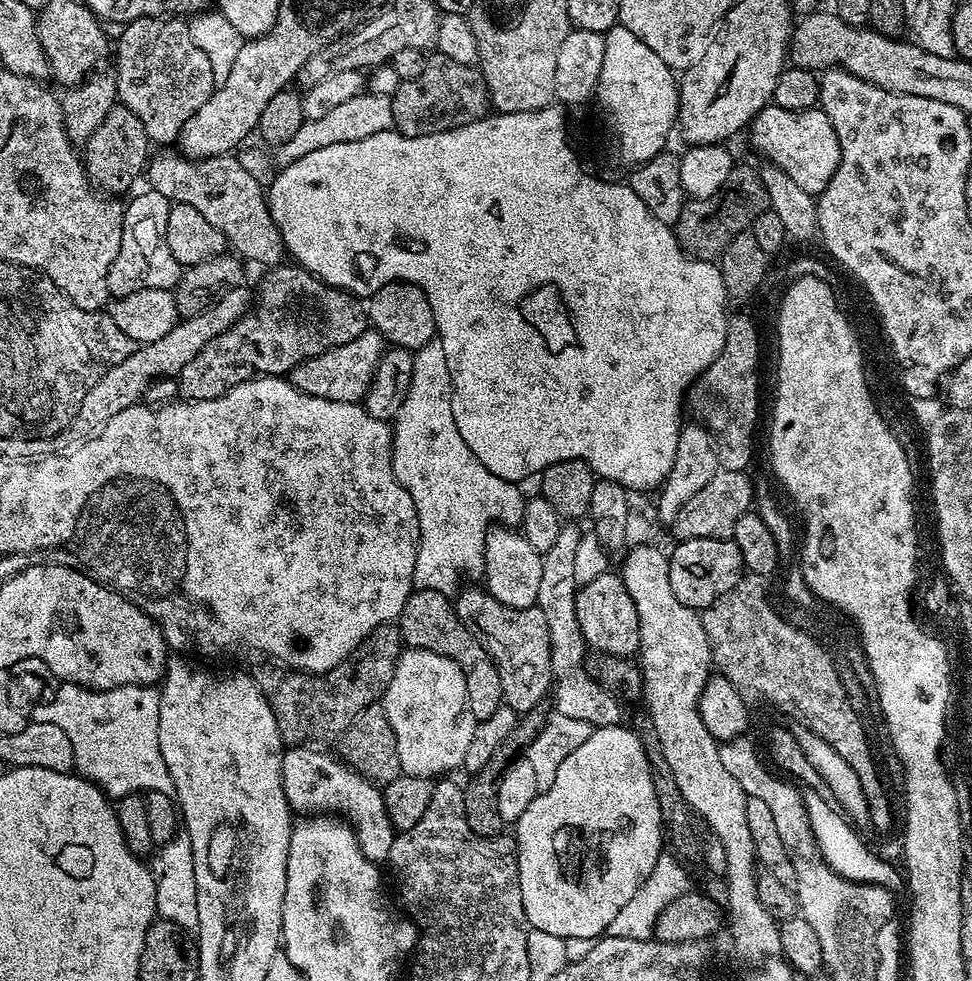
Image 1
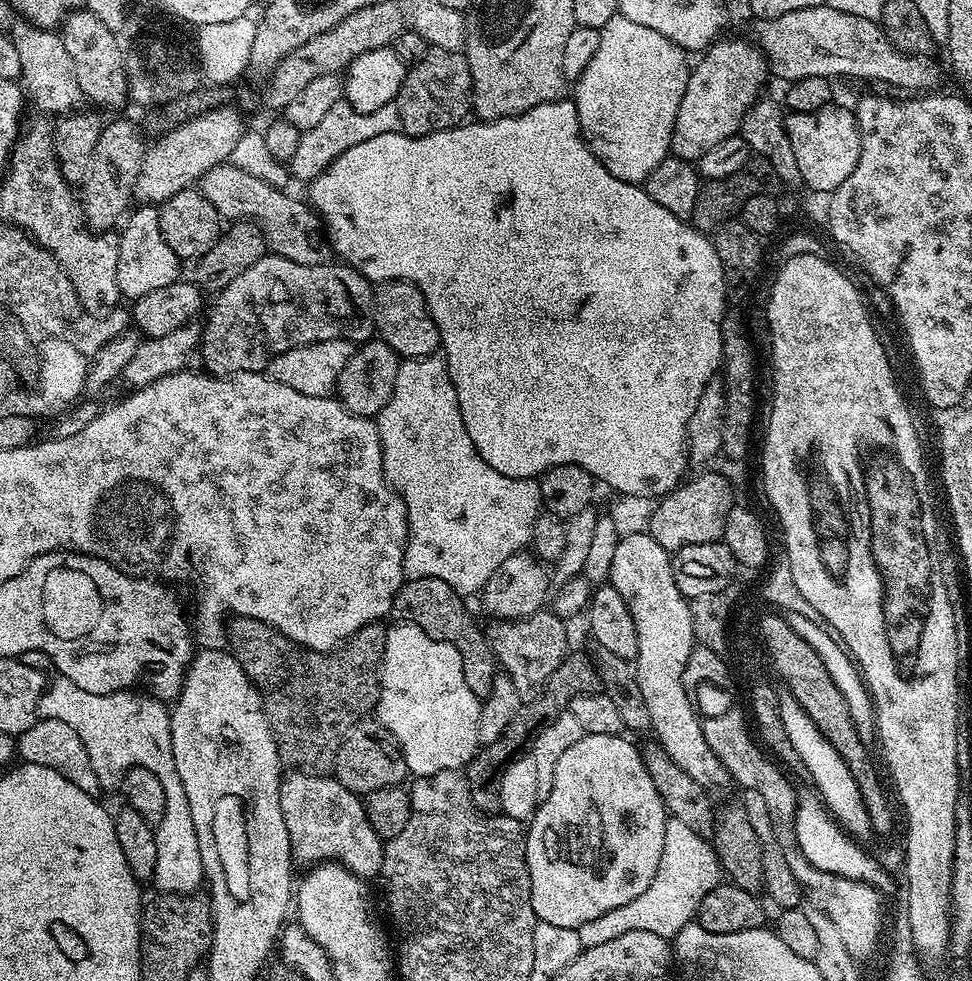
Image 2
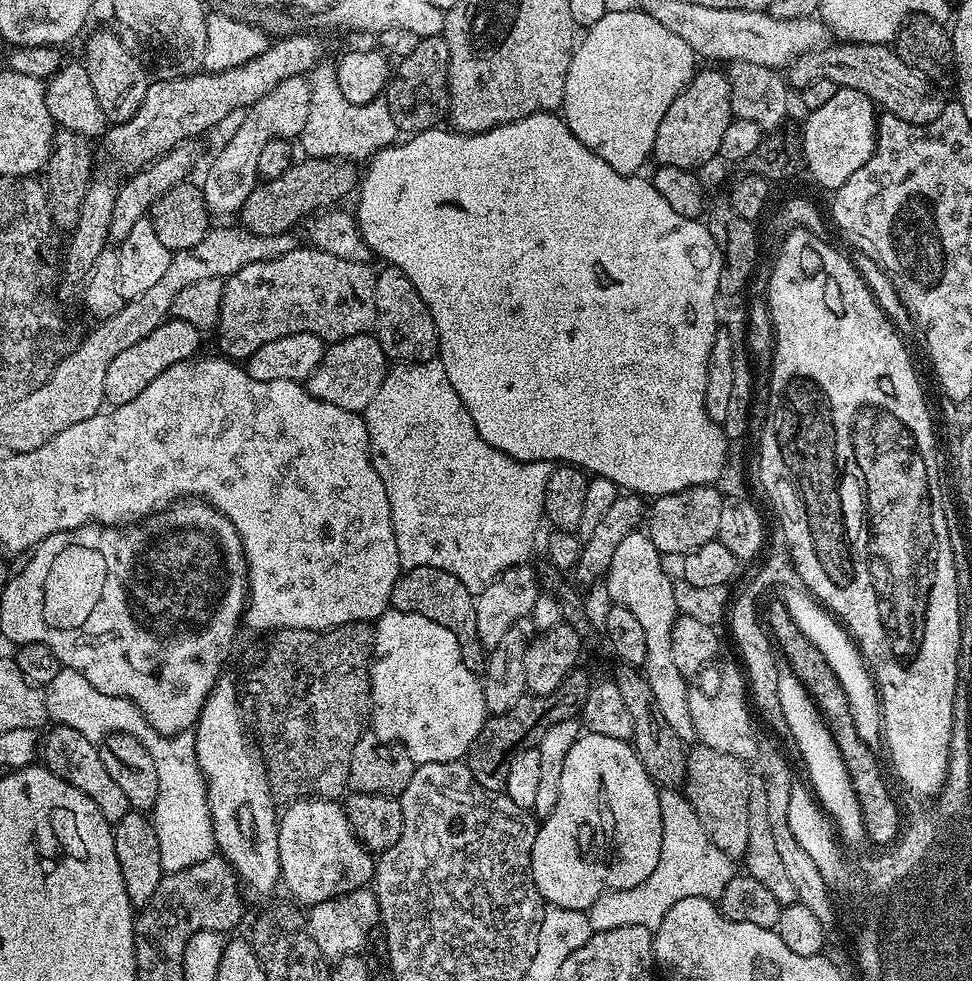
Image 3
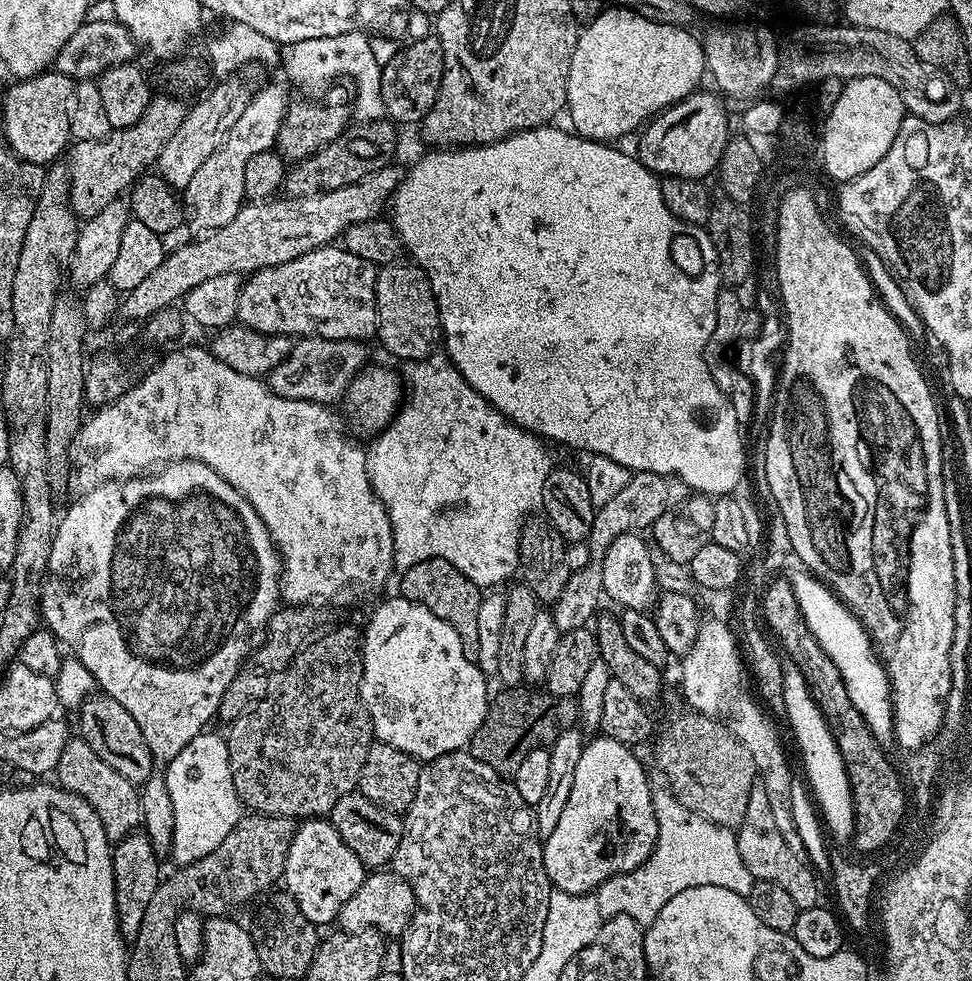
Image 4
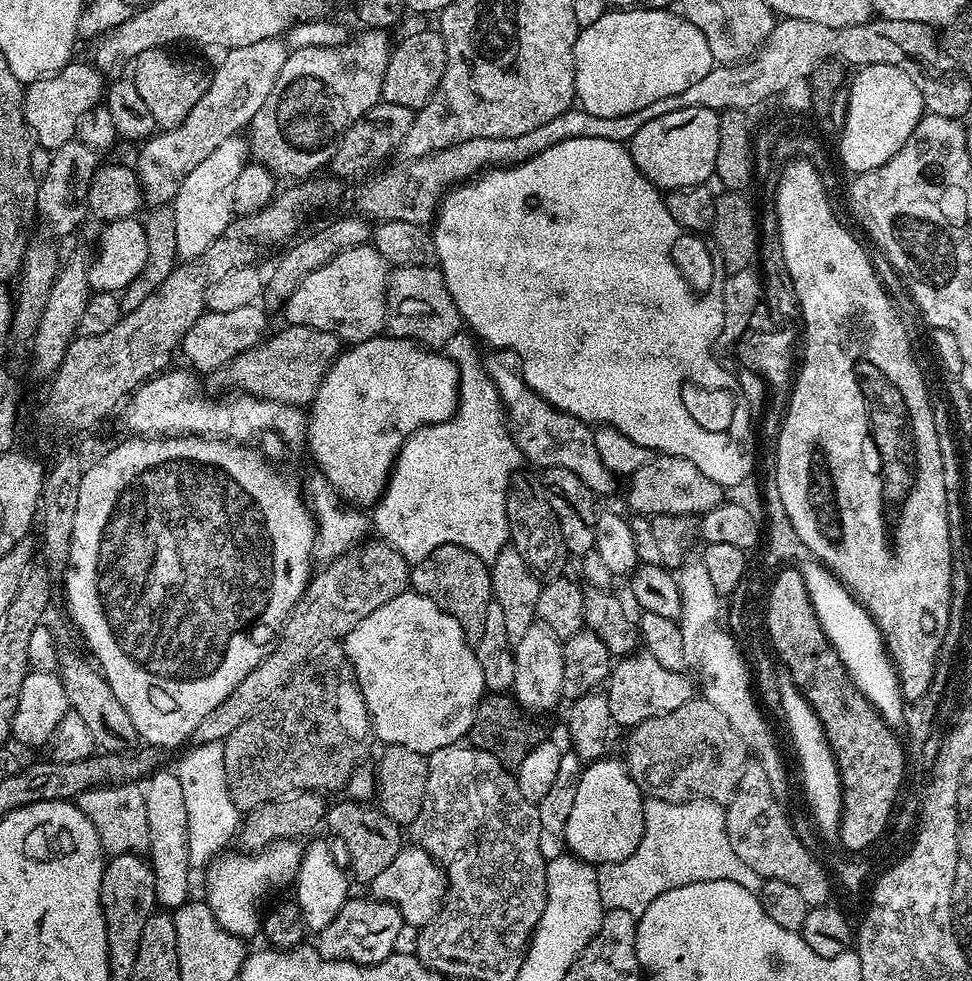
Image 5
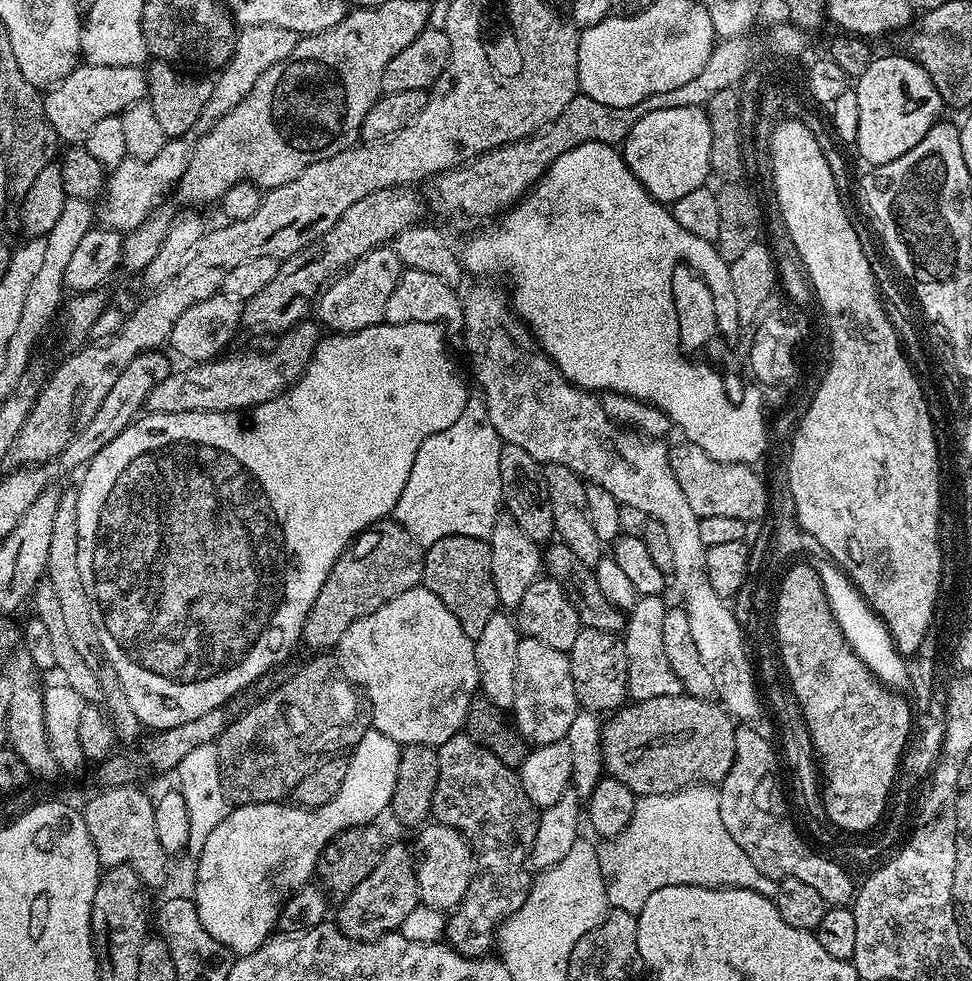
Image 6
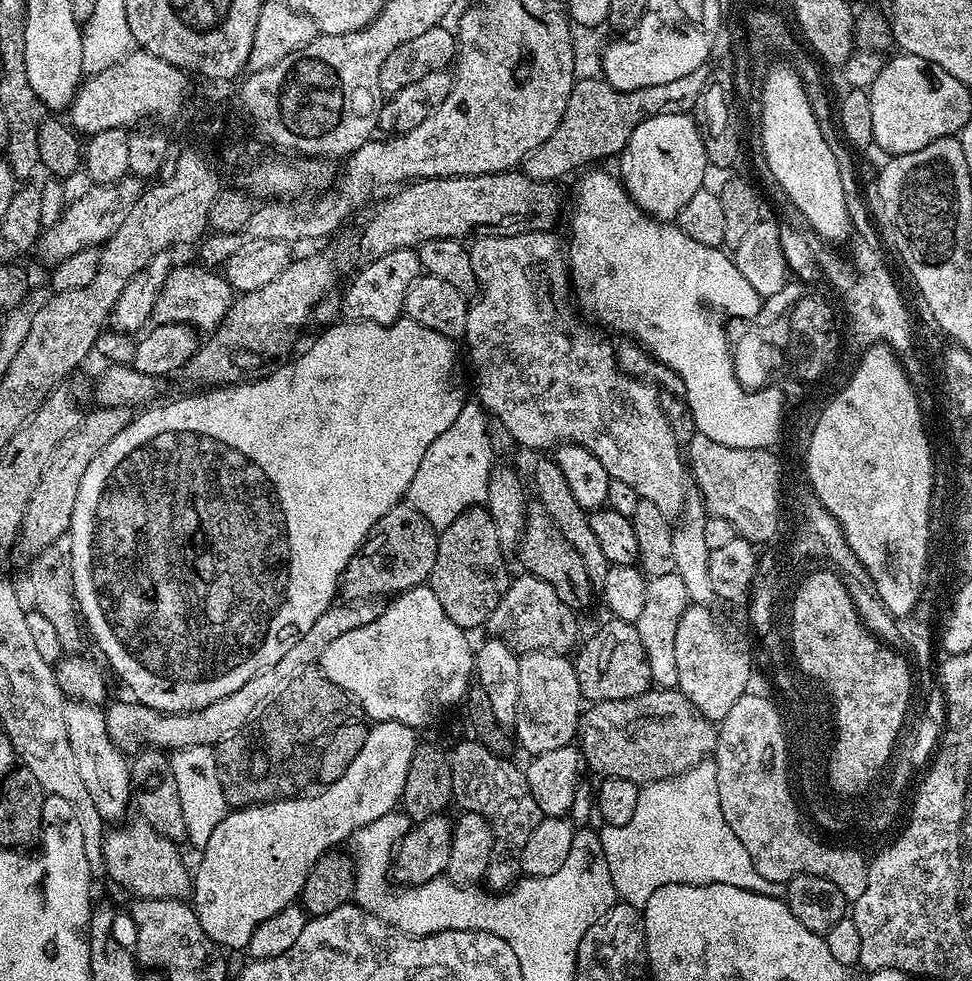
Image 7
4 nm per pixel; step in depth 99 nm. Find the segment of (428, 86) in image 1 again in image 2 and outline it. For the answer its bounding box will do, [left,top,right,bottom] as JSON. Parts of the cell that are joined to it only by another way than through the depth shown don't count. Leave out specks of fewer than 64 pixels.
[394,47,472,136]

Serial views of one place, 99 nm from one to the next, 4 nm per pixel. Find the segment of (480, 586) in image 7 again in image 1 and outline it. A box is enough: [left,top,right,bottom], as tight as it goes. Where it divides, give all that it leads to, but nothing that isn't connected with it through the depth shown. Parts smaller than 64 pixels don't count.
[398,588,504,722]

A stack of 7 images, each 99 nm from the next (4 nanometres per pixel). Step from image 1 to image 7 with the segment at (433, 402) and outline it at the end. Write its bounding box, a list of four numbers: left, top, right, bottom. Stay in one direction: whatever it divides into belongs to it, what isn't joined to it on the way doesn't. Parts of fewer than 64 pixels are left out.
[407,403,494,530]

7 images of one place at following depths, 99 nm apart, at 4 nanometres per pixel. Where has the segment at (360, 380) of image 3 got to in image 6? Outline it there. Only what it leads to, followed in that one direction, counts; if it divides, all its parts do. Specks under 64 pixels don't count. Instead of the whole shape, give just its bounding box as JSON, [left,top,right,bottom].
[147,318,321,414]

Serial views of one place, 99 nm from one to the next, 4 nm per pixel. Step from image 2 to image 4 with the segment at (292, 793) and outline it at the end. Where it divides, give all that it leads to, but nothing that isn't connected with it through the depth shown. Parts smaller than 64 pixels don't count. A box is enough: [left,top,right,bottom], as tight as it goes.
[282,818,365,926]

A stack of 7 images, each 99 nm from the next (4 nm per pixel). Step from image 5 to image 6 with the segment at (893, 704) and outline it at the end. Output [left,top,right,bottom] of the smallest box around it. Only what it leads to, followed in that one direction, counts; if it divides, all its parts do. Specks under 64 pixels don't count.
[814,558,909,690]

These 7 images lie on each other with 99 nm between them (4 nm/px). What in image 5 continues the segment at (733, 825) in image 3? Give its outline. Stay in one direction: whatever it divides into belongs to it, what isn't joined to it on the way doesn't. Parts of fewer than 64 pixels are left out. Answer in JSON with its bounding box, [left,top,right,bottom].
[622,698,750,804]

